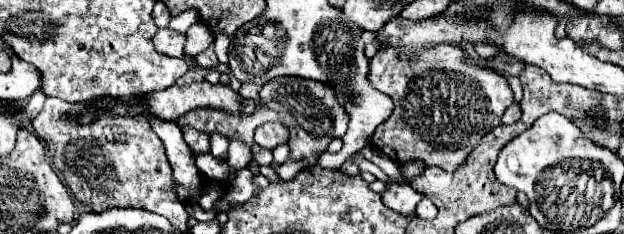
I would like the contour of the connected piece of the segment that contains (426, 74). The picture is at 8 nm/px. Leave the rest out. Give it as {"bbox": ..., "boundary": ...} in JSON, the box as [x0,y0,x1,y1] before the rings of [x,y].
{"bbox":[368,46,514,172],"boundary":[[[384,46],[370,60],[368,78],[376,90],[394,100],[394,112],[378,126],[372,144],[398,164],[420,158],[428,166],[446,172],[454,172],[468,158],[480,140],[500,124],[504,110],[514,102],[506,78],[470,64],[460,48],[450,50],[450,46],[422,50],[418,62],[410,62],[398,50]]]}

